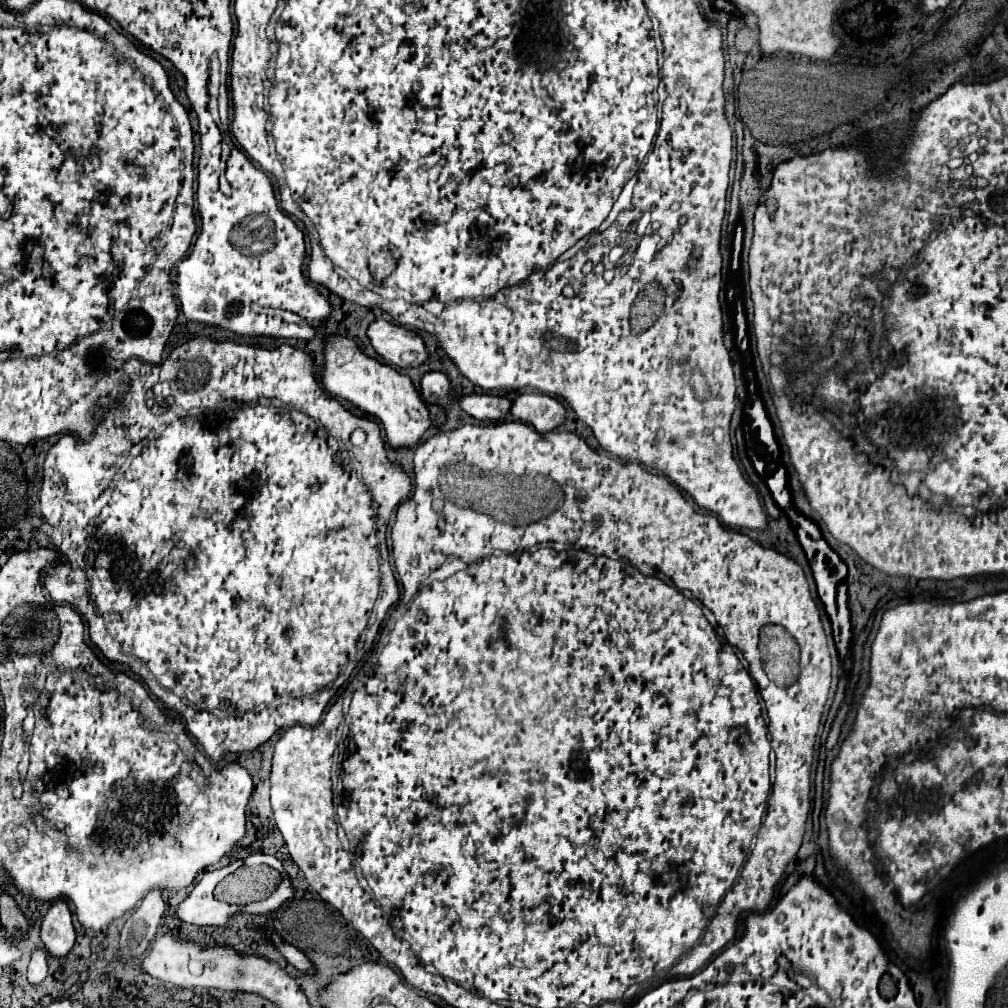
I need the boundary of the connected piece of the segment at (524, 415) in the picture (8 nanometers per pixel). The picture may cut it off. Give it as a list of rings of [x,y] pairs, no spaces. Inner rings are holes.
[[[521,394],[513,400],[511,416],[531,424],[537,432],[547,434],[567,420],[567,410],[561,400],[545,394]]]

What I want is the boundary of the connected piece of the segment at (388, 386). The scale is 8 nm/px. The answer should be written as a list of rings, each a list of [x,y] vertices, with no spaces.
[[[337,336],[325,340],[325,370],[321,372],[321,378],[325,388],[333,396],[347,400],[359,410],[367,410],[385,424],[387,442],[391,450],[415,448],[425,430],[431,428],[431,416],[427,404],[423,402],[423,396],[419,388],[411,382],[411,378],[363,354],[357,348],[357,344],[349,338]]]

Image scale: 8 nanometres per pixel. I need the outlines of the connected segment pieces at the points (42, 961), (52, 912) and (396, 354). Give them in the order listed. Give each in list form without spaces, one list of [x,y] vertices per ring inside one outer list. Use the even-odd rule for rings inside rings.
[[[35,950],[29,962],[27,978],[31,984],[41,984],[47,978],[47,954],[45,950]]]
[[[57,900],[41,922],[41,942],[53,958],[65,958],[75,944],[75,928],[69,906]]]
[[[377,320],[369,326],[367,336],[371,338],[371,344],[377,354],[381,354],[387,364],[399,368],[417,368],[429,360],[429,352],[423,338],[403,326]]]

